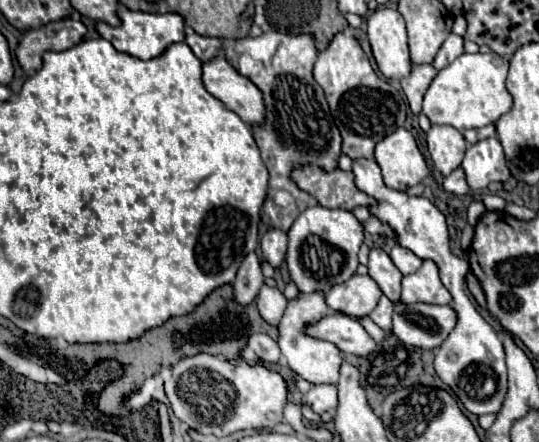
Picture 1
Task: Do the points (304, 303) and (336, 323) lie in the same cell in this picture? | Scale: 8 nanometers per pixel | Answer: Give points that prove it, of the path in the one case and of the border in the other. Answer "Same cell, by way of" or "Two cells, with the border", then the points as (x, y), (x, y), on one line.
Two cells, with the border (334, 313), (323, 316), (317, 322), (309, 324), (305, 328), (305, 332), (311, 338), (326, 340), (335, 344), (344, 356)

